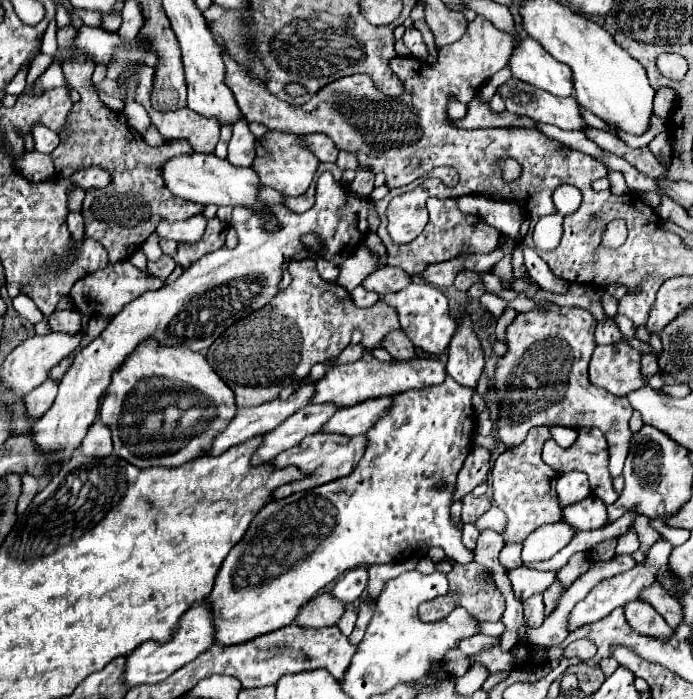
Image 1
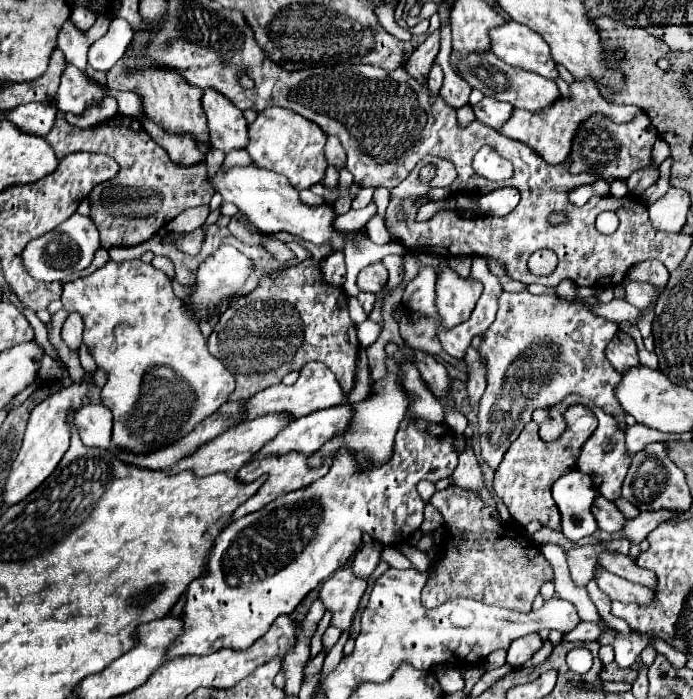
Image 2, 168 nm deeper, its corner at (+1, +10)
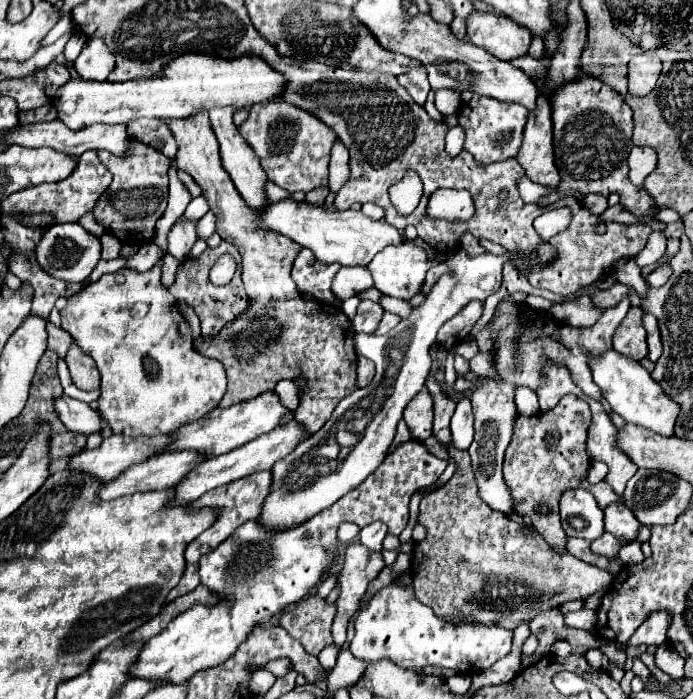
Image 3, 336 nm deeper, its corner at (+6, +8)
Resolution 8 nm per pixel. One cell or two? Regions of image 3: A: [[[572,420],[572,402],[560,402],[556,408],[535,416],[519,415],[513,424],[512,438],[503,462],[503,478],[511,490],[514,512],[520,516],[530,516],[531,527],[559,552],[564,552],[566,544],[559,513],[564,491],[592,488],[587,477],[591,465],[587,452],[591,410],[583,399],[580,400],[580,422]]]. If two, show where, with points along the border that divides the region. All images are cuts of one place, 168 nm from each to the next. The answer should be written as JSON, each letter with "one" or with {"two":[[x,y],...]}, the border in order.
{"A":"one"}

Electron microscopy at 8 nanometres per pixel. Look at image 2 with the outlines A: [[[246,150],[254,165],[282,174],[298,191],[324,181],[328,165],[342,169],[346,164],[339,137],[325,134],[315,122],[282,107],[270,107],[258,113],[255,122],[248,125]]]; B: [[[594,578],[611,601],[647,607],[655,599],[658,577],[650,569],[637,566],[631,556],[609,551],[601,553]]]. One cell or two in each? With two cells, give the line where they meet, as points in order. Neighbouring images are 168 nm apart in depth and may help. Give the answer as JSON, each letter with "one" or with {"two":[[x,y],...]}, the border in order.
{"A":{"two":[[328,135],[325,138],[323,147],[323,155],[328,164]]},"B":{"two":[[598,565],[620,577],[649,587],[653,591]]}}

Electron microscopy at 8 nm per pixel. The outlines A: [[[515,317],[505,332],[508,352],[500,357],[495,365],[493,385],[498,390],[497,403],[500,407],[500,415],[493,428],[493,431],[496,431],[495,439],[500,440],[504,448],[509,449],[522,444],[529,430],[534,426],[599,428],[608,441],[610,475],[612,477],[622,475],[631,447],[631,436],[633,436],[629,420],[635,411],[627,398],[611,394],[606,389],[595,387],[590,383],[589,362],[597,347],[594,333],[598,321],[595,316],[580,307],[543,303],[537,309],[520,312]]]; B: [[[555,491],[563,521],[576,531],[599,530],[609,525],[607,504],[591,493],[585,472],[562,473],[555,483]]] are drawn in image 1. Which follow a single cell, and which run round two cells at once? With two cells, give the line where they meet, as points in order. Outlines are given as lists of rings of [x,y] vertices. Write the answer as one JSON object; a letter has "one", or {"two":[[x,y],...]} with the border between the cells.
{"A":"one","B":{"two":[[591,494],[576,502],[562,510]]}}

